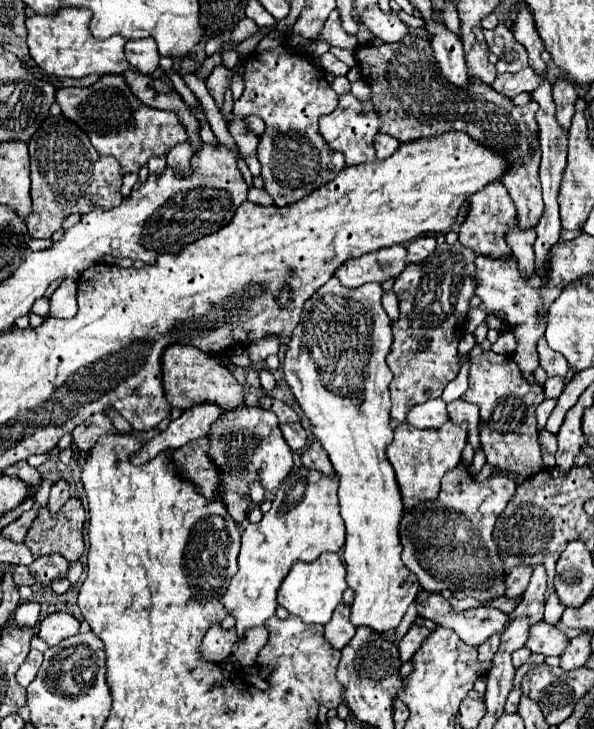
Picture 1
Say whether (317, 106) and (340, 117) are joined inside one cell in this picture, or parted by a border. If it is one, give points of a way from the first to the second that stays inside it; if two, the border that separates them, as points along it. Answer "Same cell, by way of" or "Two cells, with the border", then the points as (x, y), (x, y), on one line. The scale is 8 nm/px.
Two cells, with the border (338, 96), (337, 107), (331, 114), (321, 116), (319, 128), (325, 142), (336, 153), (343, 153), (345, 155), (346, 166)

